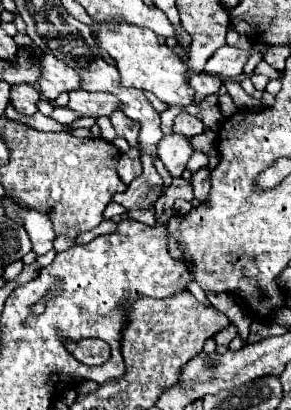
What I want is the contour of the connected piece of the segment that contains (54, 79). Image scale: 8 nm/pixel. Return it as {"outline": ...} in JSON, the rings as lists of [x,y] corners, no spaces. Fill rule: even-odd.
{"outline":[[[44,55],[42,69],[44,71],[40,75],[38,87],[46,99],[54,101],[62,91],[80,89],[80,75],[62,59],[56,59],[54,55]]]}

